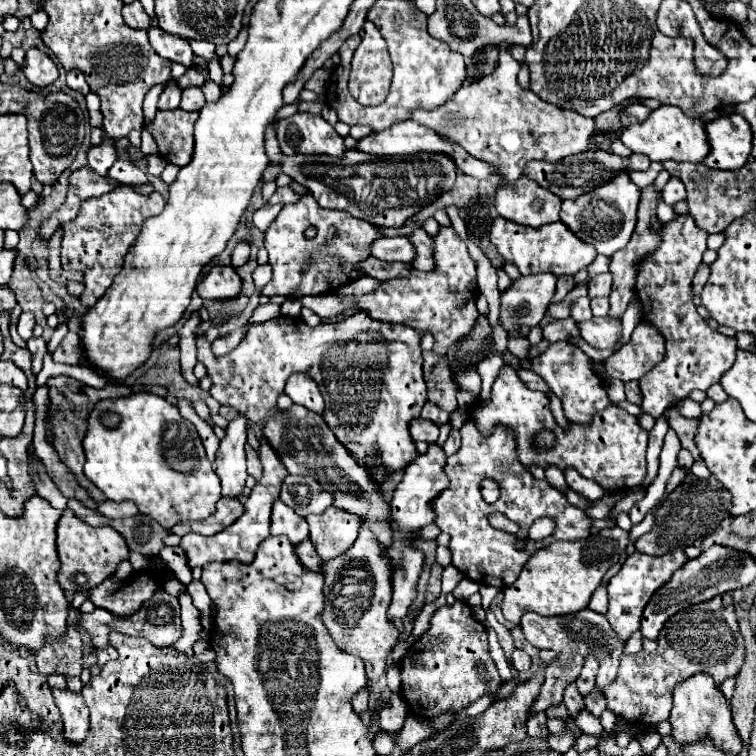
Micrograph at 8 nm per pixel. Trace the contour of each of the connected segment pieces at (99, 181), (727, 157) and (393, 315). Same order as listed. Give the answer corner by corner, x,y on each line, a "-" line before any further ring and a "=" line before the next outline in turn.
88,167
74,171
72,177
70,177
70,189
68,189
66,203
60,209
56,209
48,219
44,219
44,223
40,225
38,237
44,243
48,243
62,223
72,221
74,215
78,215
80,203
84,199
99,197
118,185
120,184
116,181
110,184
106,178
96,174
92,169
88,169
=
740,113
718,117
706,125
712,155
704,163
712,169
740,169
752,151
752,129
=
440,227
438,235
434,239
432,259
434,259
434,271
422,273
414,267
410,269
408,277
394,277
388,281
382,281
374,291
368,295
356,297
344,297
338,299
334,293
316,295
316,297
304,297
300,299
304,307
312,309
322,319
336,319
348,309
364,311
370,319
382,321
382,323
398,323
412,327
416,333
432,333
434,347
432,351
438,357
446,357
448,349
454,343
460,343
464,337
472,333
478,321
478,309
476,309
476,261
468,253
466,243
456,235
452,227

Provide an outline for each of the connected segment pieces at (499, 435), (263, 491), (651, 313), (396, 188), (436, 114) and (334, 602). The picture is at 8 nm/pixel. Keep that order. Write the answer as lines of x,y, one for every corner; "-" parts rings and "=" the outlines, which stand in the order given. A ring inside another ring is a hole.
468,421
462,429
462,447
458,453
448,457
448,477
450,487
440,493
440,497
434,503
436,511
436,525
446,531
450,539
452,553
452,565
460,569
468,579
476,583
486,583
494,587
508,587
512,585
528,557
544,547
542,541
526,541
526,551
516,551
514,543
518,539
524,539
524,533
530,529
530,525
538,517
552,517
556,523
556,531
550,535
548,541
578,541
586,539
590,535
592,519
588,515
570,505
566,501
566,495
552,487
546,479
538,481
530,475
530,471
518,461
514,453
514,431
510,431
504,425
496,425
490,435
482,435
472,421
-
492,477
500,485
500,499
494,505
488,505
480,495
480,481
-
494,511
502,511
508,519
516,521
520,525
522,535
510,535
504,531
496,531
488,523
488,515
=
262,443
260,447
260,459
264,465
264,477
254,485
248,501
244,503
244,513
240,515
240,519
236,519
236,523
232,523
232,527
226,527
224,531
212,535
212,537
202,537
196,533
188,533
182,537
180,541
180,549
184,551
186,559
188,559
188,567
202,567
206,563
212,561
240,561
240,563
252,563
258,543
264,541
270,535
270,509
272,503
278,499
280,493
280,485
284,481
284,477
288,475
284,471
284,465
280,463
278,455
272,451
272,447
268,443
=
676,215
668,223
660,223
660,247
648,255
638,265
636,293
644,309
644,321
654,325
664,341
666,353
664,359
654,365
642,379
642,409
654,417
662,415
664,409
674,407
682,399
688,397
690,391
702,389
706,391
710,385
720,383
720,377
728,367
732,367
736,359
736,339
720,335
710,329
704,319
696,313
692,303
692,279
696,267
702,263
702,255
708,249
706,239
708,233
700,231
692,219
692,215
=
270,125
264,133
266,155
272,165
280,165
294,181
310,189
320,207
342,209
352,217
374,223
380,229
402,227
404,221
416,215
422,207
438,199
440,193
450,191
456,181
456,167
446,155
396,155
374,159
362,151
346,151
344,159
328,159
326,155
280,155
276,131
=
502,43
498,69
492,75
462,87
452,103
444,103
436,111
416,111
412,119
440,131
454,143
462,143
476,159
492,163
506,183
514,183
532,159
552,163
586,151
594,133
594,119
544,103
532,91
522,89
516,79
518,69
520,63
508,55
508,45
=
362,525
360,535
352,549
336,559
330,559
324,563
324,611
322,621
328,627
328,633
336,647
344,653
358,655
366,665
366,687
358,691
352,697
354,711
358,715
368,711
368,699
370,699
370,685
384,673
386,659
392,651
392,647
398,641
398,631
388,623
386,611
388,603
392,599
390,589
390,569
388,559
380,555
382,543
378,543
372,535
372,531

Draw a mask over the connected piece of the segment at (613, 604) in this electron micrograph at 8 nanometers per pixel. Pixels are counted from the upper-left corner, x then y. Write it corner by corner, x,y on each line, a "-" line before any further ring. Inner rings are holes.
674,549
662,557
652,557
646,553
638,553
634,551
626,563
622,565
622,569
608,581
608,595
610,595
610,605
608,605
608,621
612,623
616,635
620,635
620,639
628,639
634,631
640,629
640,617
642,611
646,607
646,603
650,601
650,597
670,581
672,573
678,571
684,563
688,561
684,549

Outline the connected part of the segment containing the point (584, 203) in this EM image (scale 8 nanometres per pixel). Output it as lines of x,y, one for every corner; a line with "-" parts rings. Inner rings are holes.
618,171
608,183
580,195
574,201
564,201
560,211
560,221
584,243
594,245
594,249
606,257
612,257
622,249
636,227
636,209
640,201
640,189
628,177
628,171

